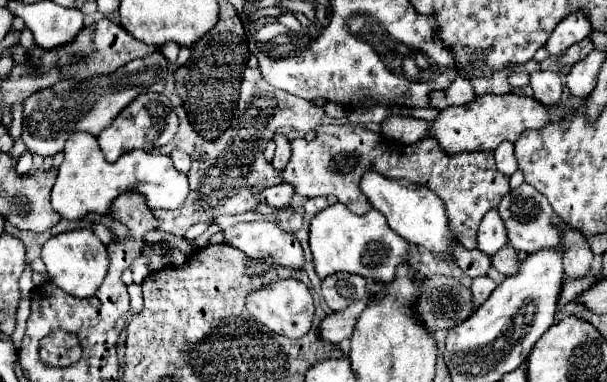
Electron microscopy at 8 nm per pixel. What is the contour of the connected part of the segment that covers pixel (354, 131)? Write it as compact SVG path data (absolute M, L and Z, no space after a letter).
M321 126L313 142L293 140L291 152L291 160L283 170L283 180L289 182L297 194L307 198L333 194L355 214L365 214L371 210L371 202L359 188L367 170L375 170L387 178L403 178L427 186L443 198L449 226L467 250L477 248L477 230L485 212L499 206L503 196L511 190L509 176L499 172L495 166L493 151L447 154L435 138L423 138L415 144L401 146L391 142L385 134L371 132L363 126Z

